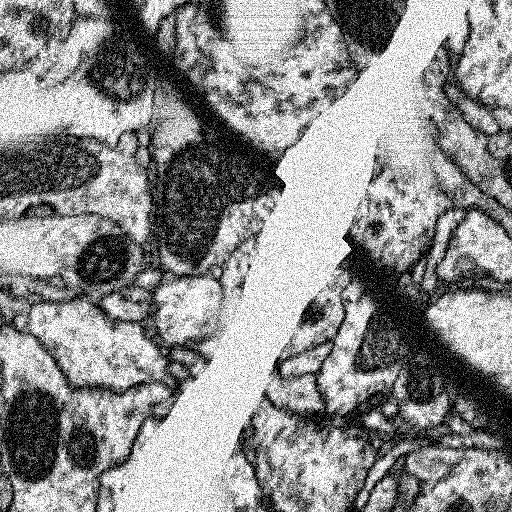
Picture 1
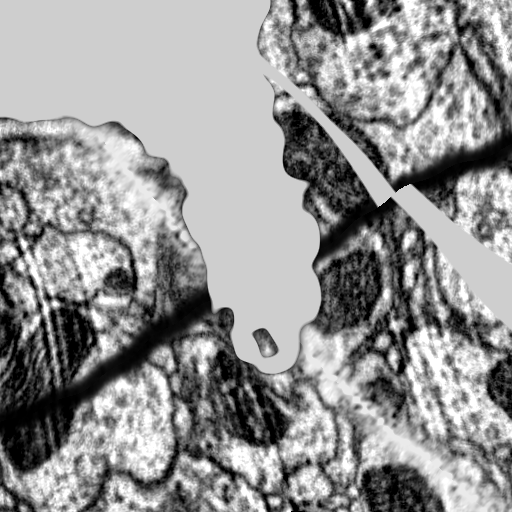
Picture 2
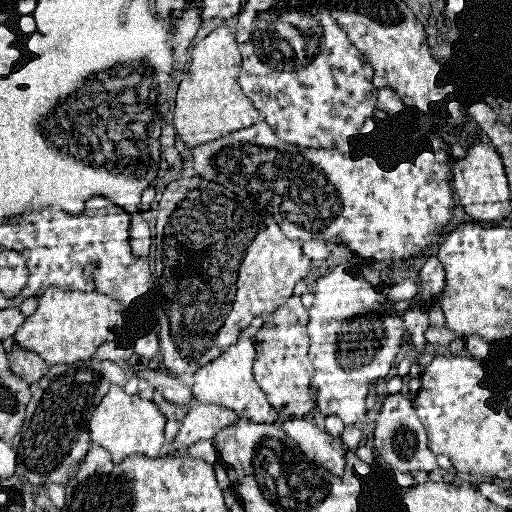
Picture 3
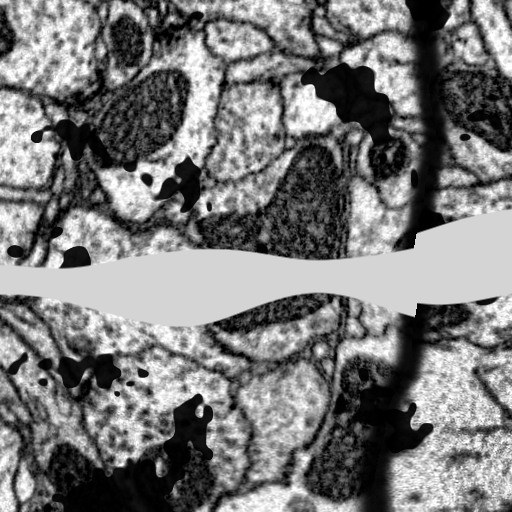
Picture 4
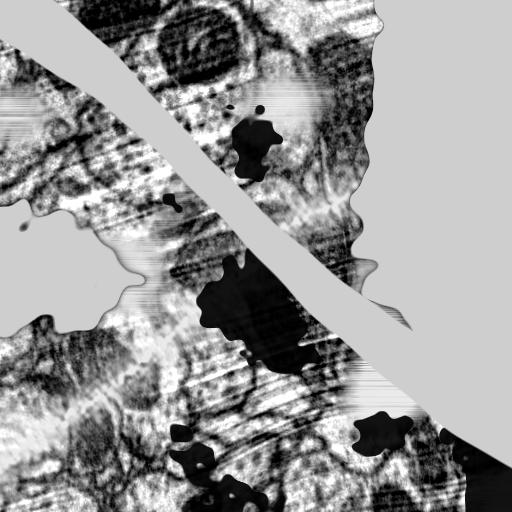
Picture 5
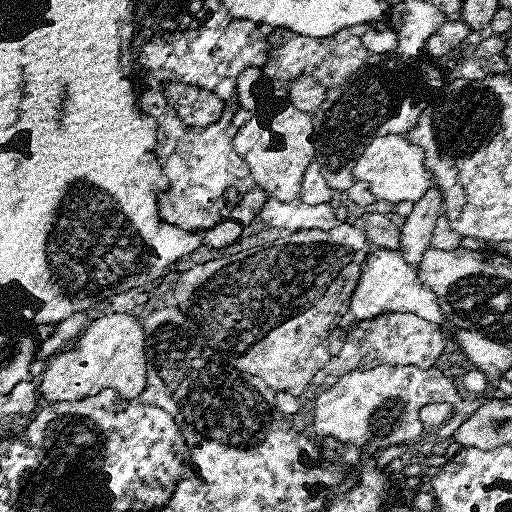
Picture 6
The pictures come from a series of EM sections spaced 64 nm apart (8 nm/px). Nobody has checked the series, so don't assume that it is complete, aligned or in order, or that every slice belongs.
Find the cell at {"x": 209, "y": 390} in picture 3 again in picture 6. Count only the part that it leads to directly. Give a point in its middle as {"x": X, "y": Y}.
{"x": 389, "y": 285}

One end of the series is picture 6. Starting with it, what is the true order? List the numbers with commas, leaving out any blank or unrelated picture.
6, 3, 2, 5, 4, 1

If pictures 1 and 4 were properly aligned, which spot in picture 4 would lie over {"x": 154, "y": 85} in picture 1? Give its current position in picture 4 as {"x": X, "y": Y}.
{"x": 333, "y": 372}

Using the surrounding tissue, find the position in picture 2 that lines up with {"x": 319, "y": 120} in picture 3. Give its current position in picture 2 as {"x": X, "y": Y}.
{"x": 378, "y": 79}

